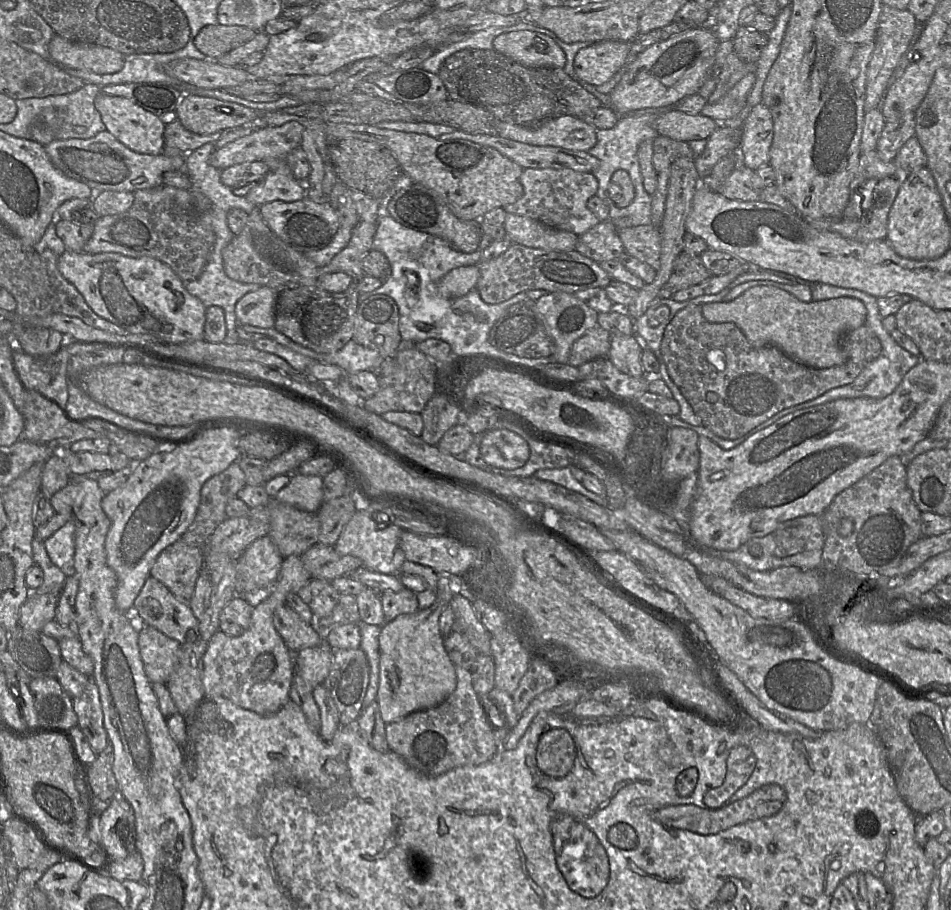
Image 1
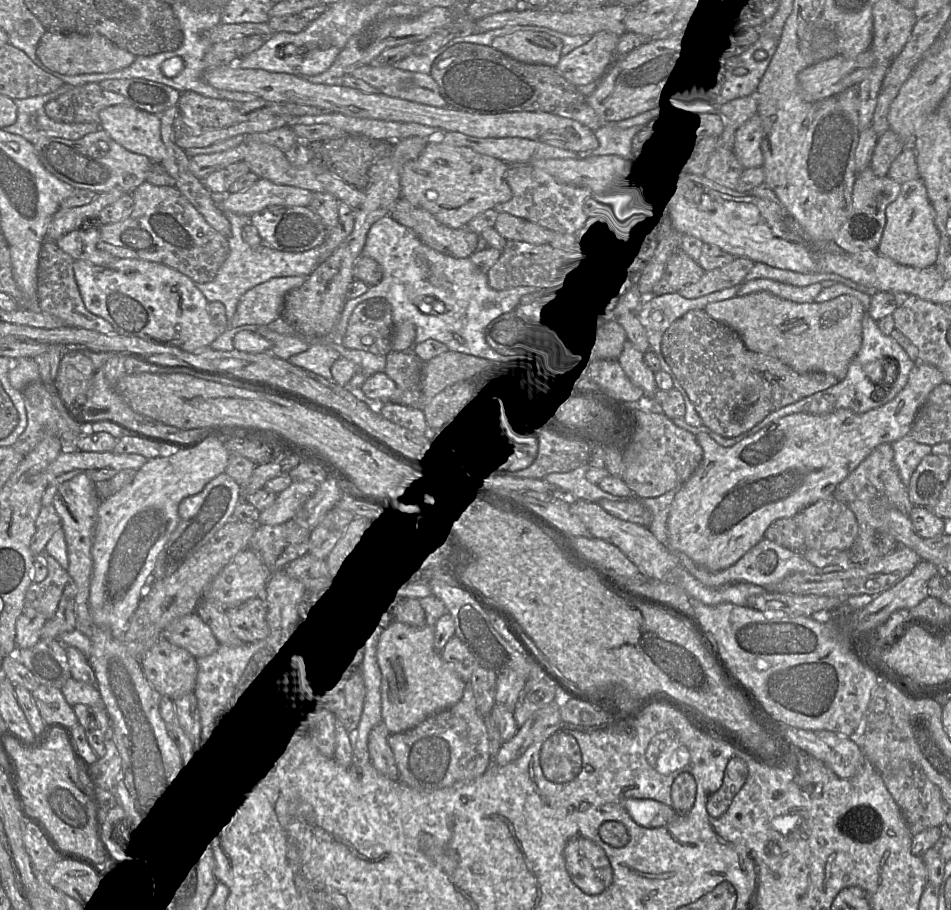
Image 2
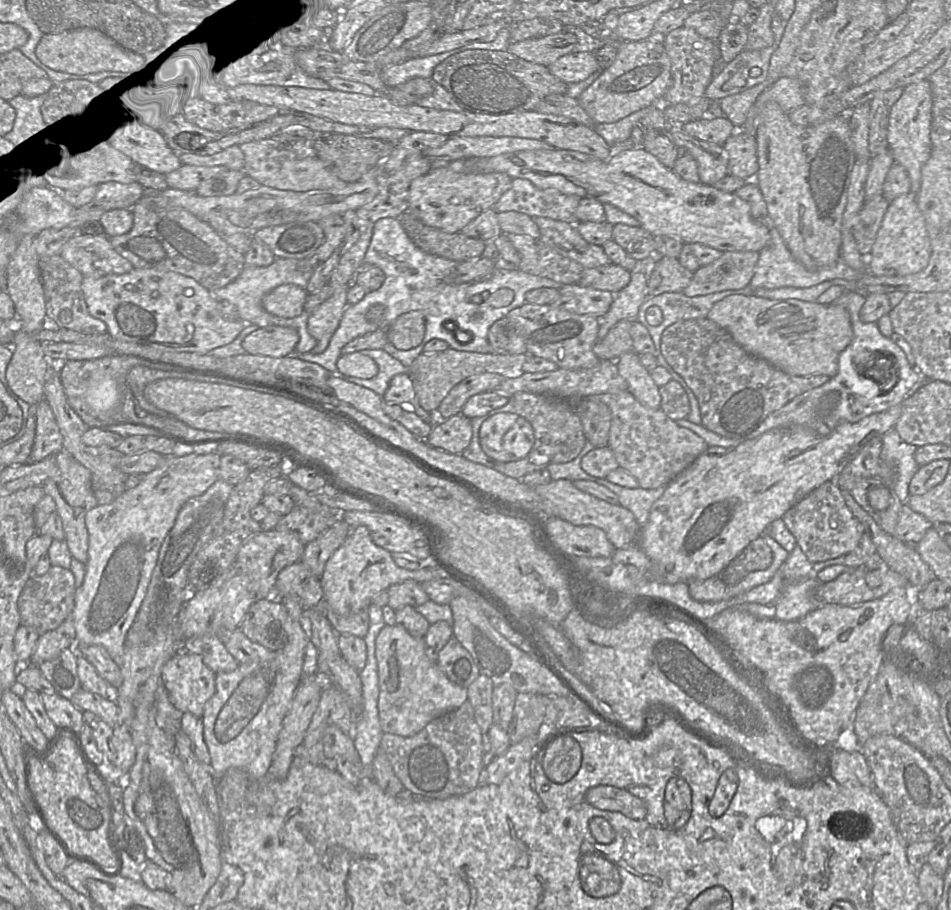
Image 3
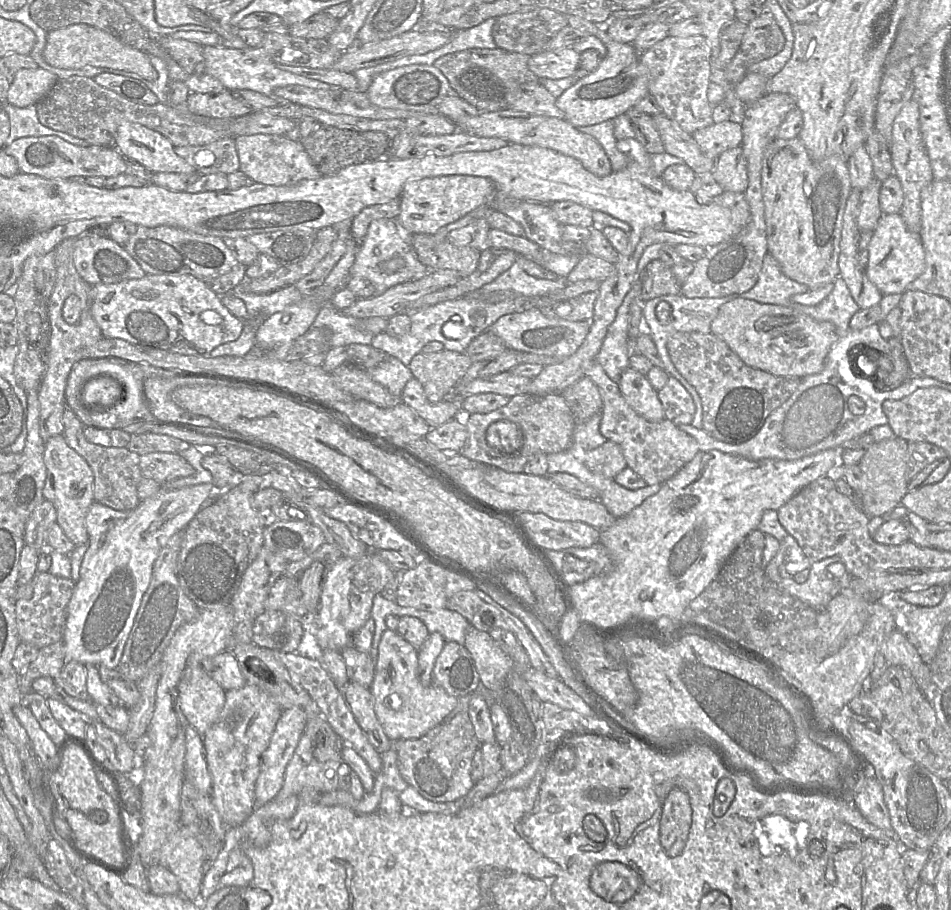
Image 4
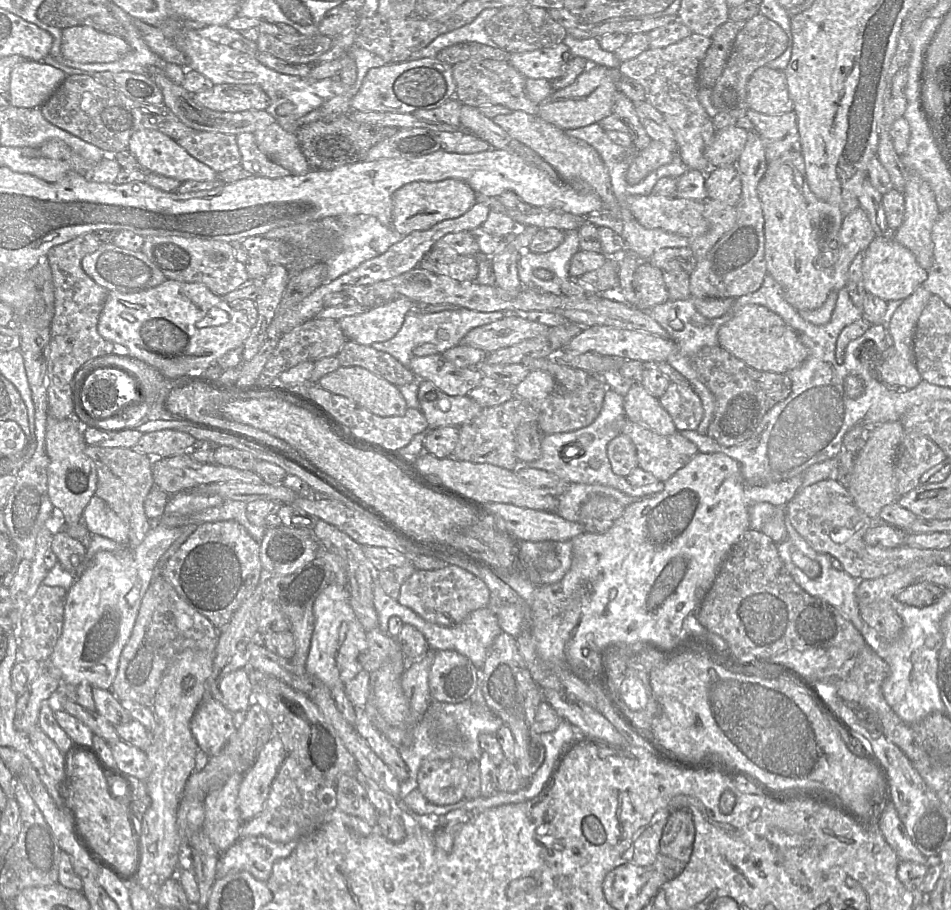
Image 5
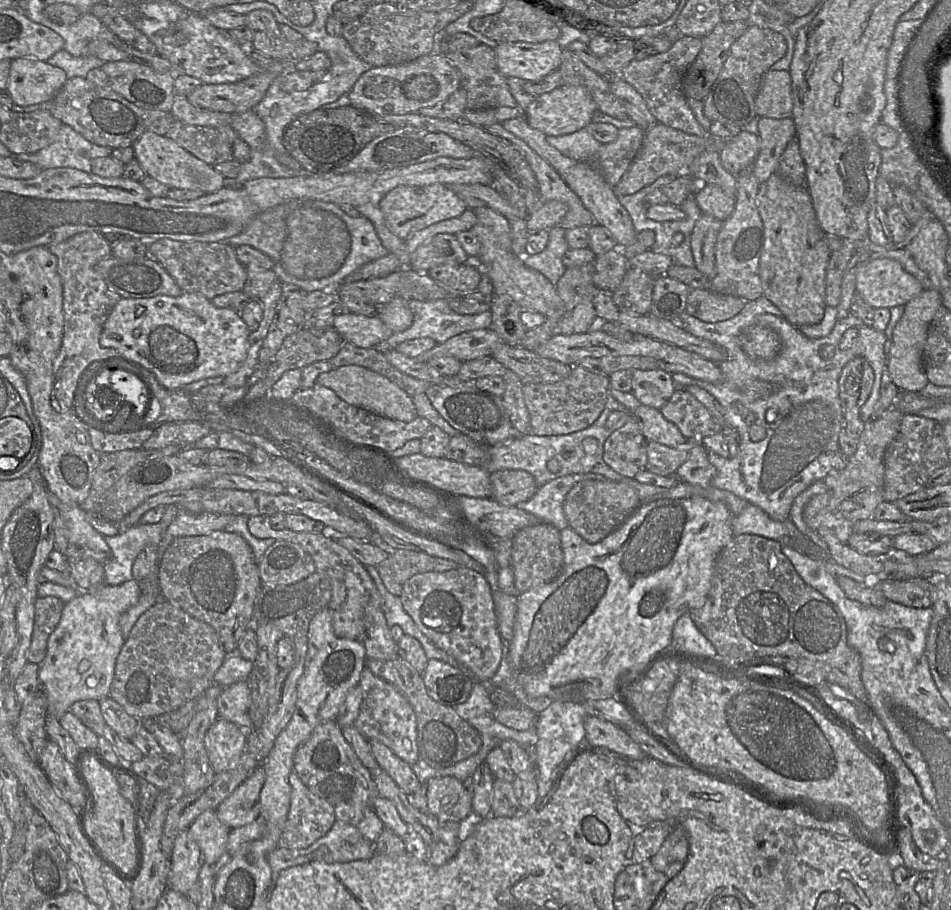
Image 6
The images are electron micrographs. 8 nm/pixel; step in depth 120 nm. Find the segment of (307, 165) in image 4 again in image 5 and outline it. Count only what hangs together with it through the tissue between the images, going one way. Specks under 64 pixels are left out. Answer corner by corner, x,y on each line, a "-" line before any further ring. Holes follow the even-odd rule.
240,133
236,140
241,154
241,165
253,176
280,178
292,175
258,148
253,133

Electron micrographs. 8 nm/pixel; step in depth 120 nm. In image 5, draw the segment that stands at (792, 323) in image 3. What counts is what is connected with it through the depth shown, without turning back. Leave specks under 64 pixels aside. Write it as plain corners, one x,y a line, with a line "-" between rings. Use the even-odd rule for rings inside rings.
755,304
742,307
719,328
718,342
751,368
764,372
786,374
799,367
808,355
798,334
779,315

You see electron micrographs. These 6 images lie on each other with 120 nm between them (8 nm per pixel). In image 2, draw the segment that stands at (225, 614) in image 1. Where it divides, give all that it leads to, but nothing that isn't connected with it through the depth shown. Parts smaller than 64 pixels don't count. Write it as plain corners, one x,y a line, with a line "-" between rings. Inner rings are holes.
262,598
251,599
226,610
230,626
244,643
253,643
268,637
267,604

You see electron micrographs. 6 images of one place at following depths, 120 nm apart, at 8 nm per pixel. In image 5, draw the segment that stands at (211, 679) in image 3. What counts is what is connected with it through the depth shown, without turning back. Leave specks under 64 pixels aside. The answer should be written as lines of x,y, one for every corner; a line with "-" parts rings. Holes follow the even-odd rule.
212,697
203,700
190,721
199,748
209,757
218,755
244,721
244,714
231,713

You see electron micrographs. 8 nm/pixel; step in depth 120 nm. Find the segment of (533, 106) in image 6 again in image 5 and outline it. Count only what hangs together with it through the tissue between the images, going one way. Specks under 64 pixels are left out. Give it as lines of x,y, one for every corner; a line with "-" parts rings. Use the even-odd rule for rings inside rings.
590,65
571,85
554,91
542,101
538,116
563,131
598,123
613,113
619,76
619,68

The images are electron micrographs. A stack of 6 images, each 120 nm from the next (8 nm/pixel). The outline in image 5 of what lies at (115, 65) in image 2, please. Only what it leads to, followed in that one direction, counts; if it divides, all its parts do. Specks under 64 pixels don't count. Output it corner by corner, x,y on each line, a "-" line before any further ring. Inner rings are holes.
81,25
62,30
61,53
81,63
110,63
126,56
131,50
124,38

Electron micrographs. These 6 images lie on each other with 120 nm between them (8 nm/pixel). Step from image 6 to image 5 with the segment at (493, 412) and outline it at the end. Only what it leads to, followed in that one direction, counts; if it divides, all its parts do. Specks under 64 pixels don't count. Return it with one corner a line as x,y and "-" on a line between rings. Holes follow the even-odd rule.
420,380
417,397
429,430
443,426
460,427
483,409
468,395
450,396
428,380

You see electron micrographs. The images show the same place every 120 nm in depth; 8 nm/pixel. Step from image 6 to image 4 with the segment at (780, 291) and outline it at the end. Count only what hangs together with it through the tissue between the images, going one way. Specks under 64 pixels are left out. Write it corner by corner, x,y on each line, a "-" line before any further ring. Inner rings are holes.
774,139
766,148
761,168
767,250
788,278
818,289
839,277
843,217
851,192
848,160
832,155
814,161
799,139

